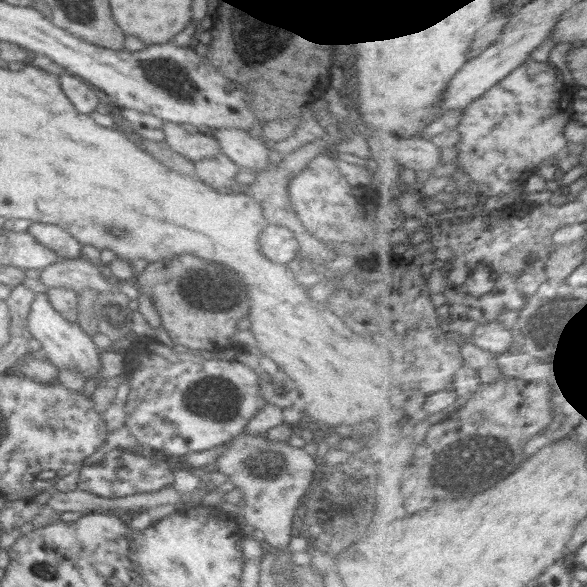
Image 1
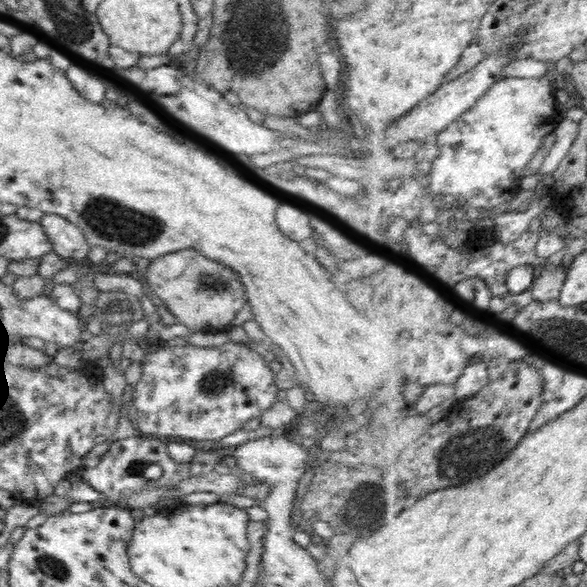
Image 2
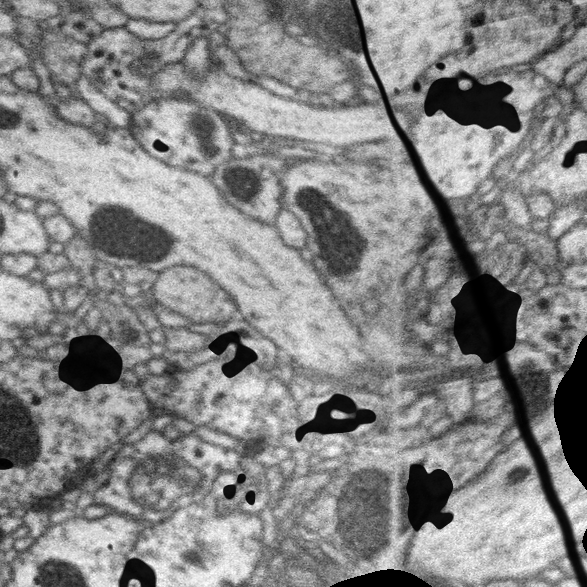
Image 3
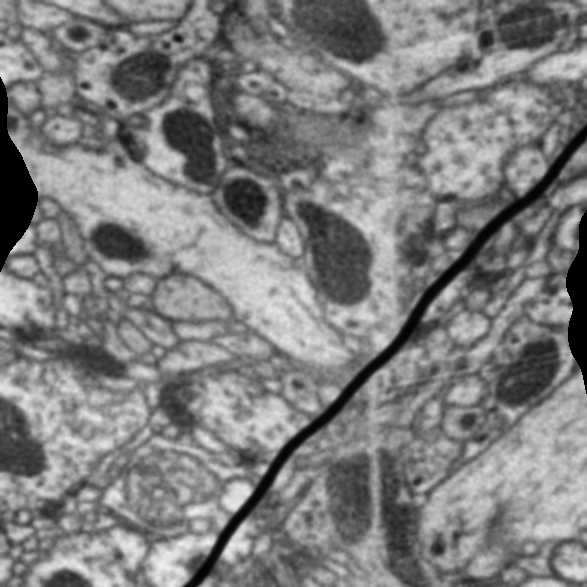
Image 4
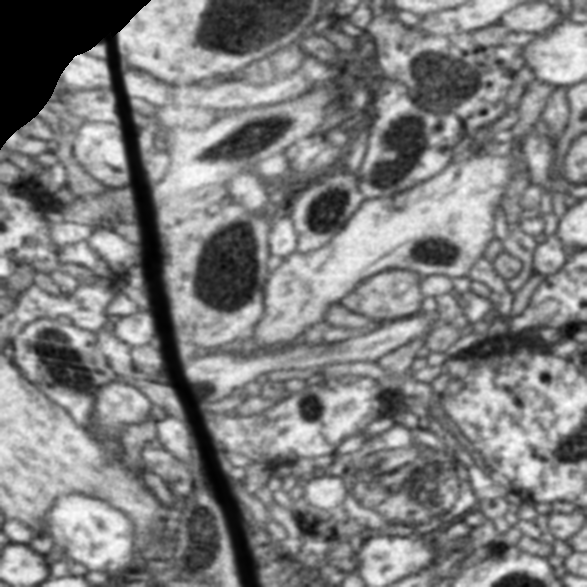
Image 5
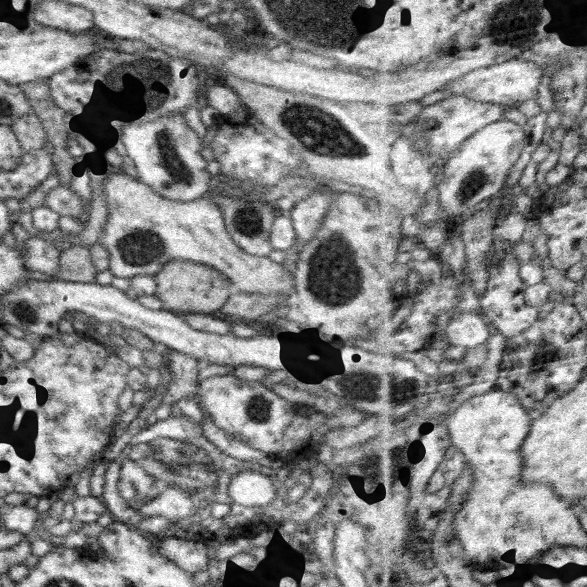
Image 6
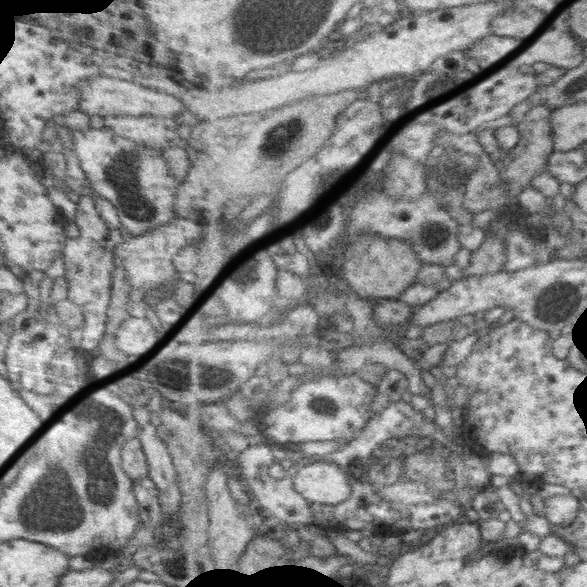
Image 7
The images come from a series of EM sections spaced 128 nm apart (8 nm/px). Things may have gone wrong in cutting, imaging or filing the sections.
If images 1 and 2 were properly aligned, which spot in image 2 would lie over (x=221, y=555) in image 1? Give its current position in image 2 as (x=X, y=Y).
(x=225, y=549)

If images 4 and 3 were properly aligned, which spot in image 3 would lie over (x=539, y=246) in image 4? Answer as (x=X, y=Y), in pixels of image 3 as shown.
(x=532, y=263)

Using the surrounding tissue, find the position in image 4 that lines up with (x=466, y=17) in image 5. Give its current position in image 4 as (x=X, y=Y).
(x=119, y=19)

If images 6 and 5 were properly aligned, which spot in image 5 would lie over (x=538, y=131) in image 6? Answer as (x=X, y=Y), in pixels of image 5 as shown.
(x=64, y=127)

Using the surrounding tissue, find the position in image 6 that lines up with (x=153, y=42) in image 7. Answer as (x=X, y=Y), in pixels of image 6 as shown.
(x=441, y=32)

